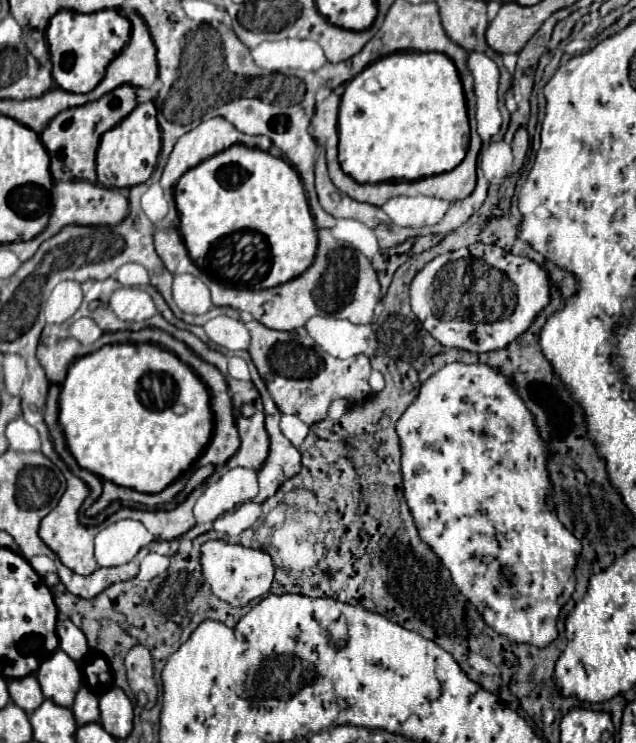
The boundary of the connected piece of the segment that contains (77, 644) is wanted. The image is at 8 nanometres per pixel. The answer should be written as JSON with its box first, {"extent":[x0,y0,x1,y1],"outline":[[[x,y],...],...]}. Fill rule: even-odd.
{"extent":[56,619,88,661],"outline":[[[70,619],[58,621],[56,631],[58,631],[58,639],[60,639],[60,649],[64,649],[64,653],[68,653],[74,661],[80,661],[88,653],[86,635]]]}

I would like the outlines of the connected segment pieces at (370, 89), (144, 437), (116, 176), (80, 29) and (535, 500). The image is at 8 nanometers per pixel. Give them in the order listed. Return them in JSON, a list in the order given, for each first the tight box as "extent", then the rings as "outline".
[{"extent":[338,51,470,183],"outline":[[[416,51],[390,53],[374,61],[352,81],[346,83],[338,115],[338,133],[340,165],[358,183],[414,181],[444,171],[452,171],[466,157],[470,141],[466,97],[456,65],[444,53]]]},{"extent":[60,343,214,493],"outline":[[[152,343],[104,345],[100,351],[76,359],[62,383],[60,417],[68,449],[82,469],[140,493],[160,493],[188,471],[194,459],[204,453],[214,429],[214,413],[206,383],[172,351]]]},{"extent":[96,103,160,187],"outline":[[[140,103],[120,125],[102,135],[96,171],[98,181],[108,187],[134,187],[138,183],[146,183],[156,167],[156,159],[160,153],[160,127],[157,121],[157,108],[154,103]]]},{"extent":[46,9,130,93],"outline":[[[104,9],[90,15],[76,11],[58,11],[46,29],[46,39],[52,59],[52,77],[60,89],[70,93],[88,93],[92,91],[106,73],[116,55],[130,41],[130,21],[120,15],[116,9]]]},{"extent":[396,363,582,647],"outline":[[[450,363],[444,365],[440,371],[436,371],[428,381],[422,383],[418,397],[414,403],[404,411],[404,415],[396,423],[396,433],[400,437],[400,449],[402,449],[402,479],[404,479],[404,499],[410,507],[410,513],[414,517],[414,525],[420,533],[420,539],[432,547],[432,551],[440,557],[444,567],[450,571],[454,585],[460,589],[460,593],[478,609],[478,613],[484,617],[484,621],[500,635],[506,635],[510,641],[516,643],[530,643],[536,647],[546,647],[558,637],[556,621],[562,605],[568,601],[568,597],[574,593],[576,577],[576,557],[582,551],[580,541],[560,523],[556,517],[556,511],[552,505],[548,505],[546,497],[552,489],[552,481],[548,477],[548,449],[542,437],[538,435],[538,427],[534,421],[534,415],[528,411],[526,403],[518,395],[518,385],[504,375],[500,369],[494,369],[484,363]]]}]

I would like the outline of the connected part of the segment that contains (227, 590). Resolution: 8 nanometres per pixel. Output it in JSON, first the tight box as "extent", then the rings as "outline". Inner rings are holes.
{"extent":[200,539,274,607],"outline":[[[224,539],[206,541],[200,545],[200,565],[202,565],[202,577],[210,585],[212,593],[218,599],[230,603],[232,607],[244,607],[248,605],[248,601],[266,595],[274,579],[274,563],[266,551],[232,545]]]}

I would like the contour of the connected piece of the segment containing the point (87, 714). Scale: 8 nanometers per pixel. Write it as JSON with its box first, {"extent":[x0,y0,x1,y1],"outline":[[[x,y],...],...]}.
{"extent":[72,687,100,725],"outline":[[[82,687],[76,693],[76,701],[72,705],[72,711],[74,711],[74,717],[76,717],[78,725],[86,725],[86,723],[98,721],[100,719],[98,697],[88,687]]]}

